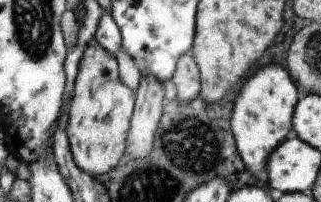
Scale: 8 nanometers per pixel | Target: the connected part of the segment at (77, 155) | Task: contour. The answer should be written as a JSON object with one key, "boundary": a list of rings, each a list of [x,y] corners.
{"boundary":[[[91,41],[80,59],[69,105],[67,134],[76,163],[93,175],[110,172],[126,153],[126,137],[135,113],[136,91],[122,83],[116,56]]]}

